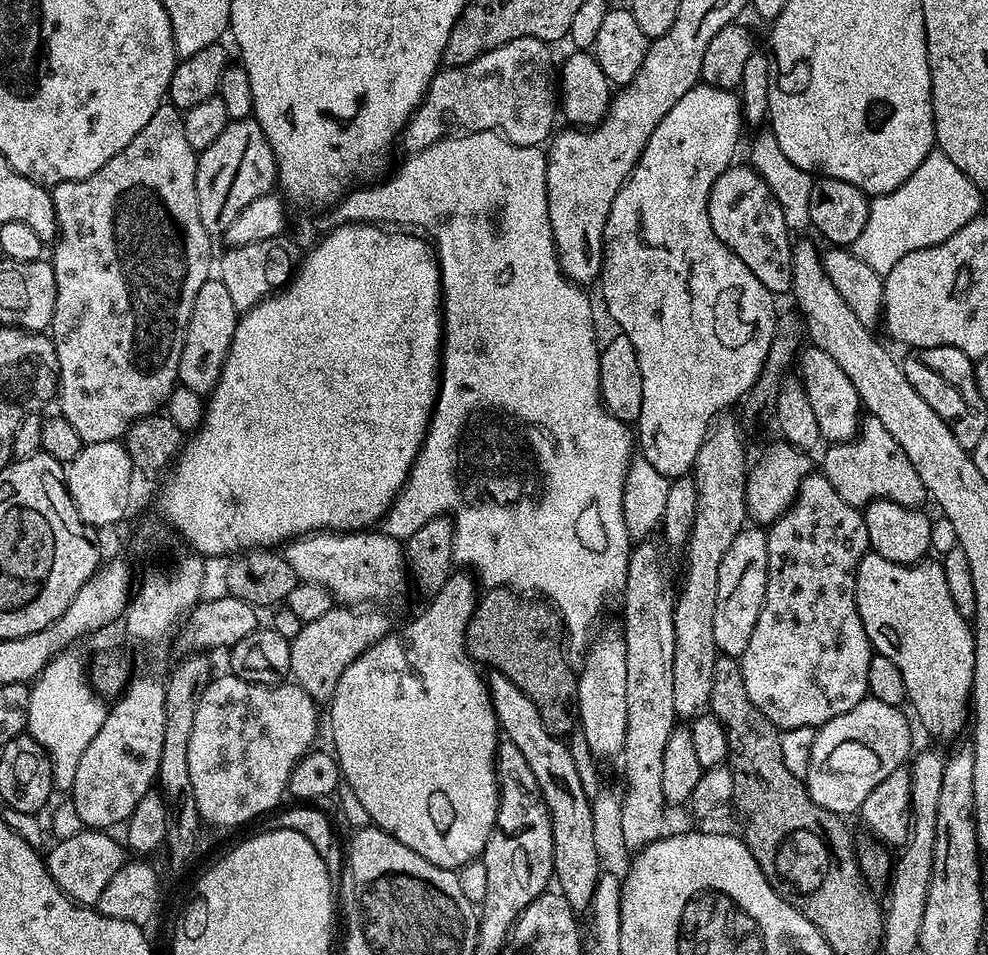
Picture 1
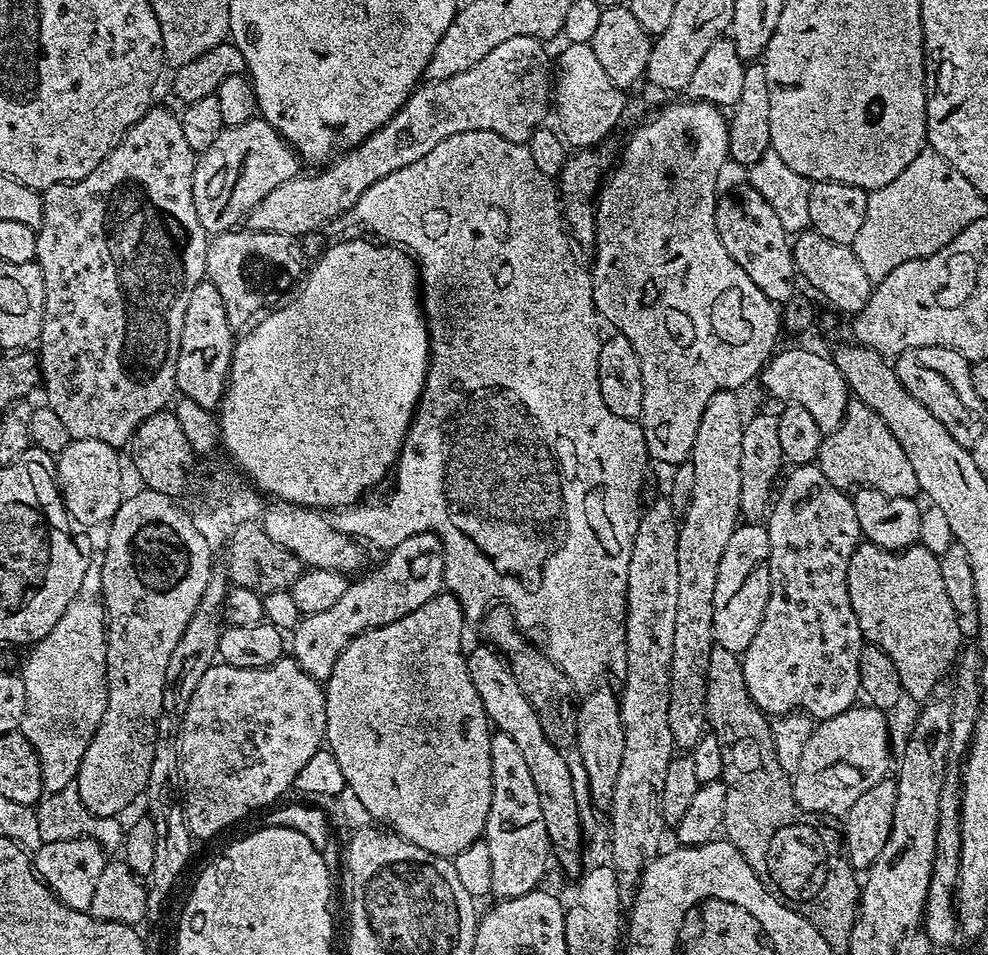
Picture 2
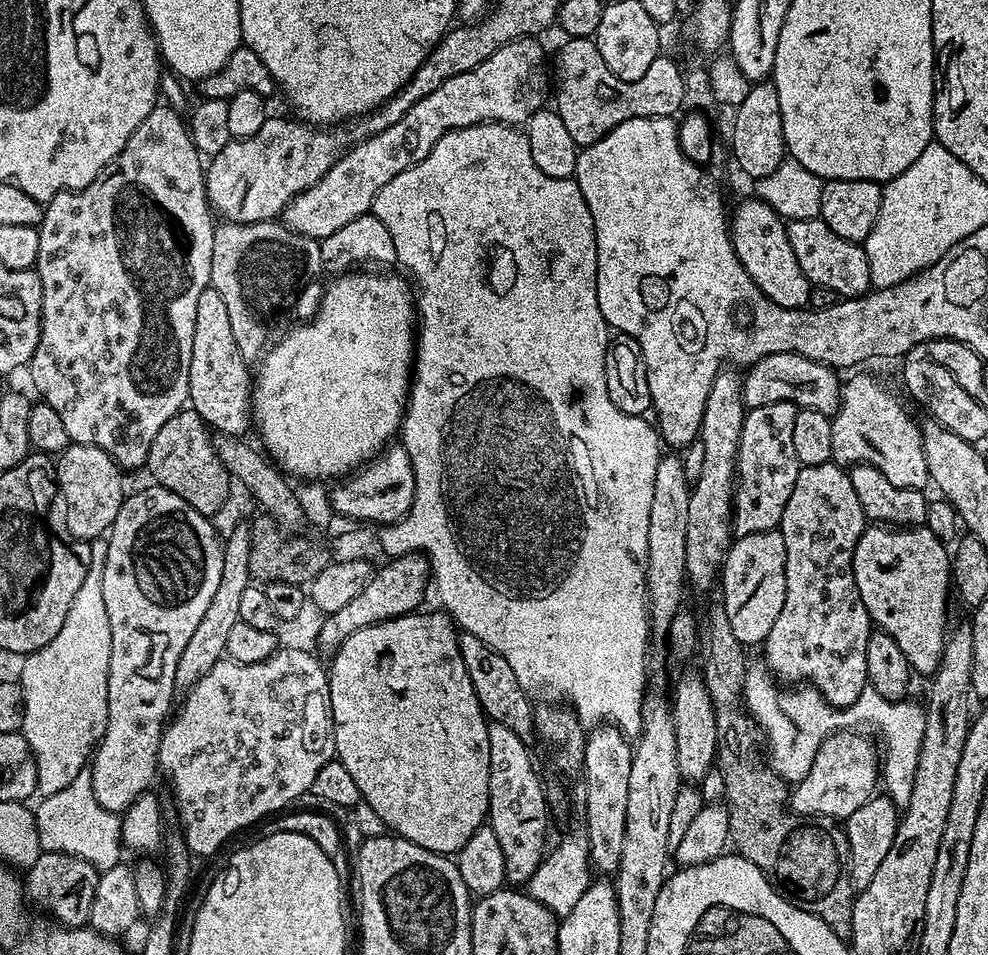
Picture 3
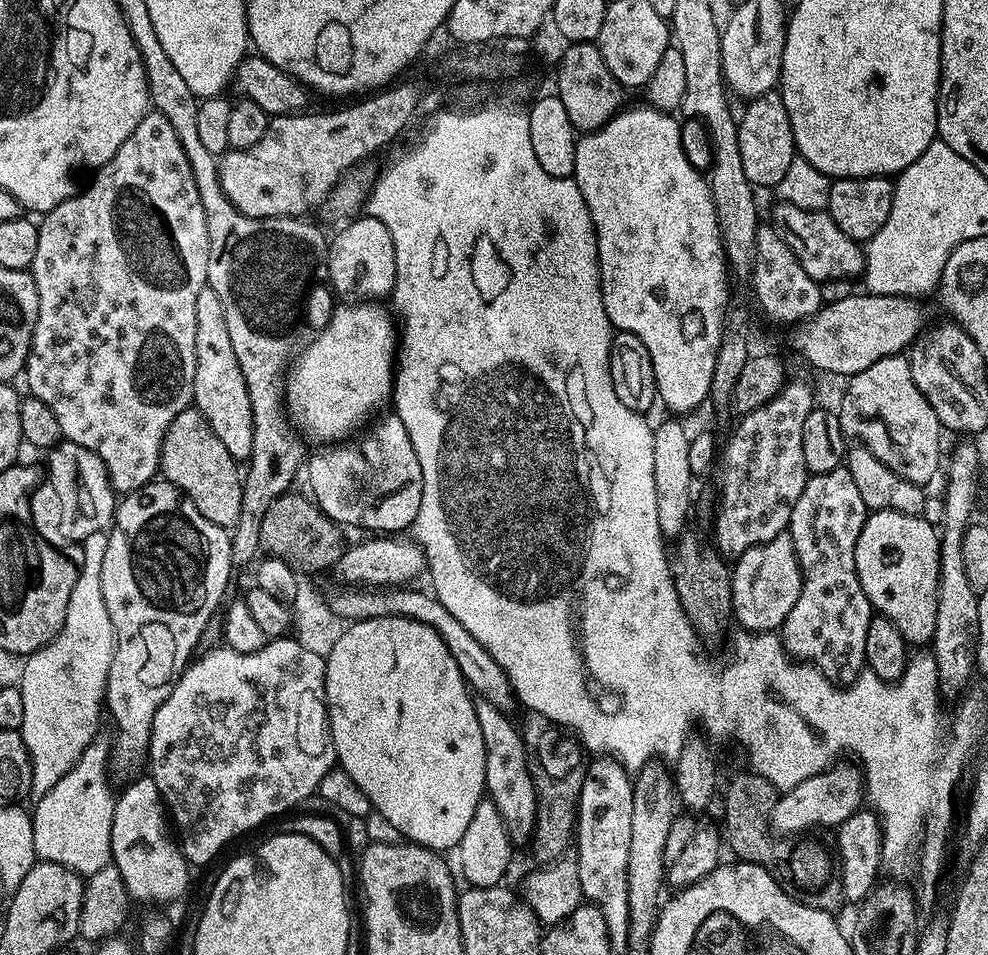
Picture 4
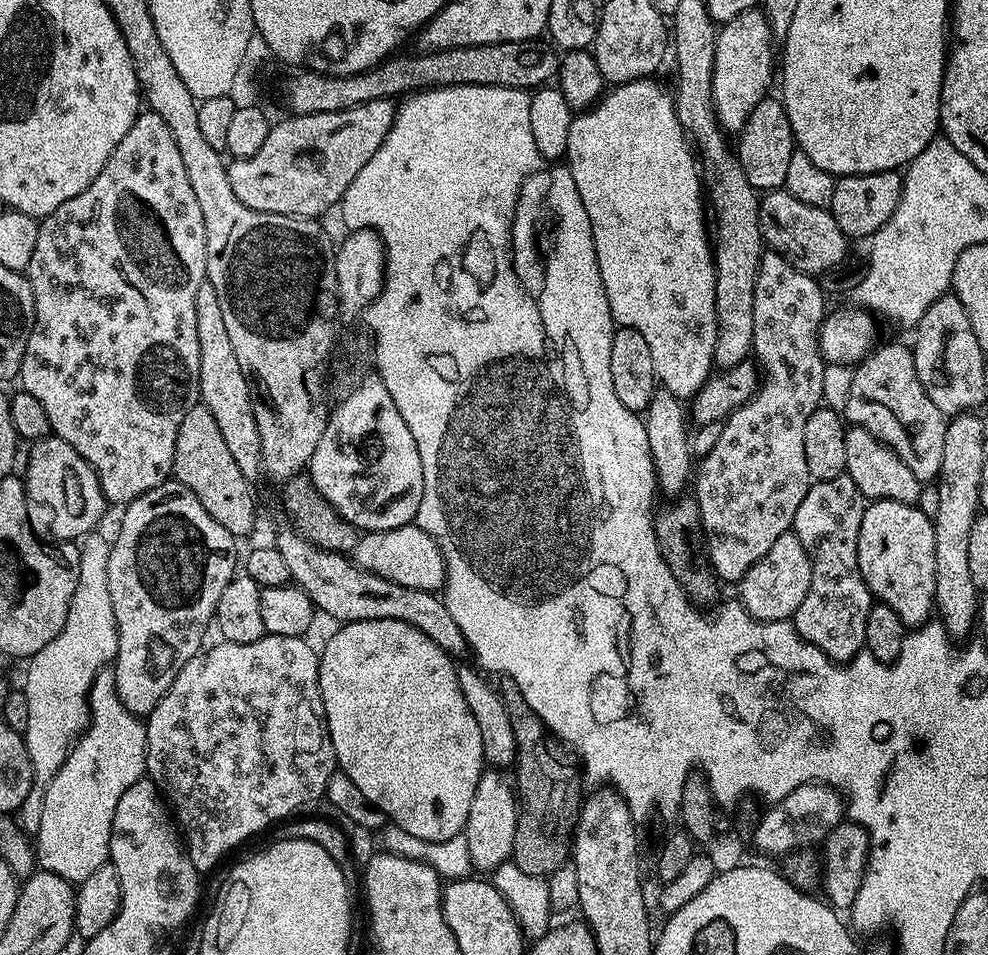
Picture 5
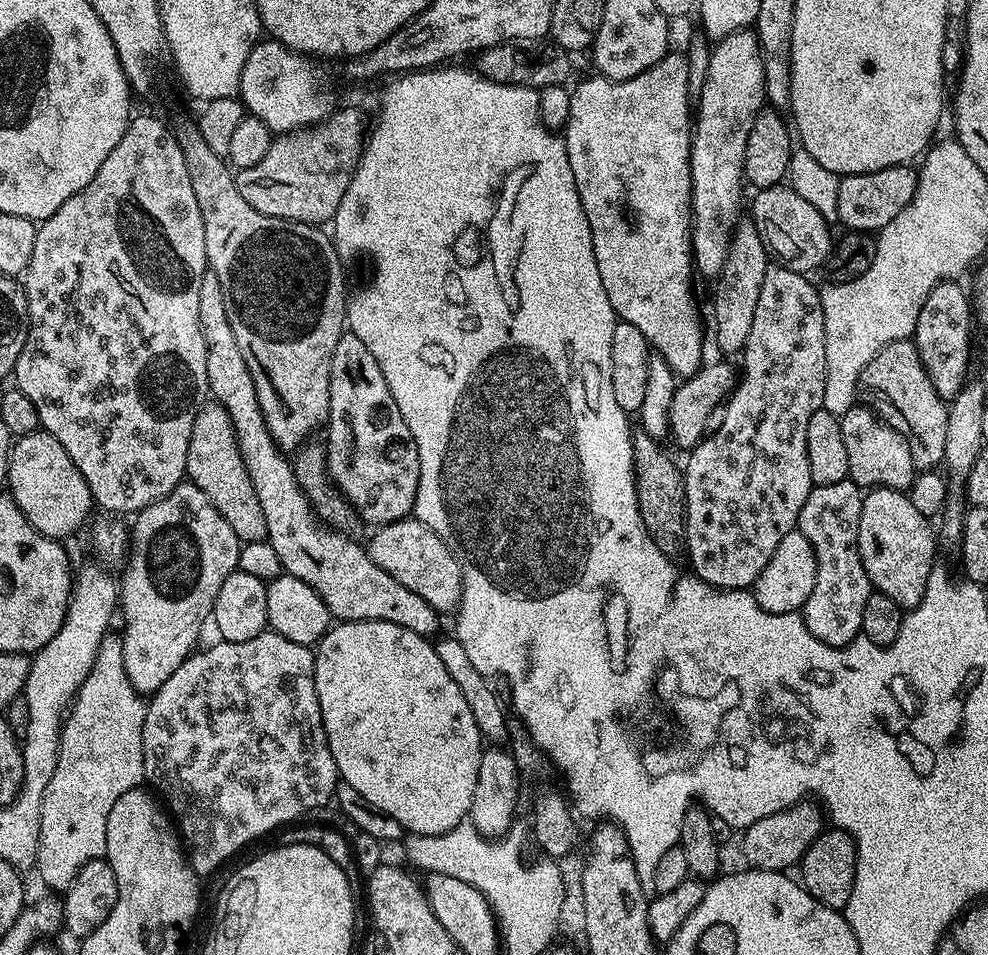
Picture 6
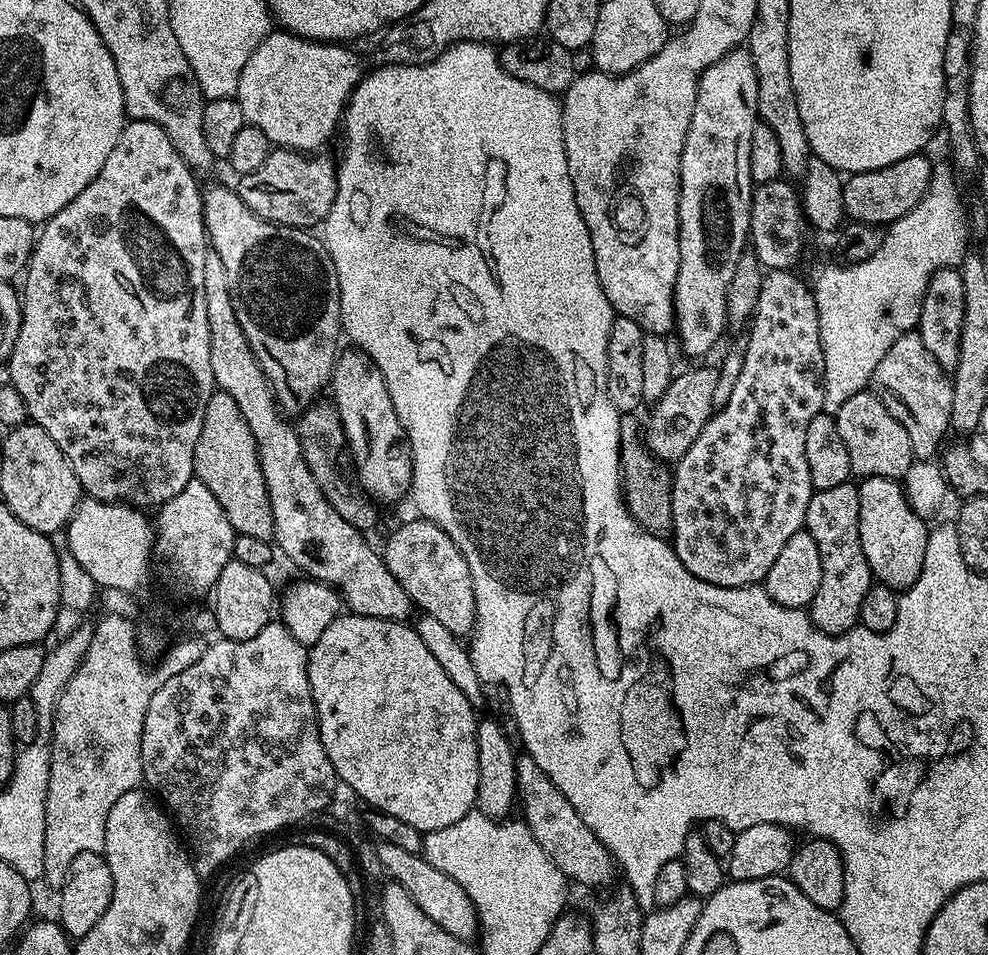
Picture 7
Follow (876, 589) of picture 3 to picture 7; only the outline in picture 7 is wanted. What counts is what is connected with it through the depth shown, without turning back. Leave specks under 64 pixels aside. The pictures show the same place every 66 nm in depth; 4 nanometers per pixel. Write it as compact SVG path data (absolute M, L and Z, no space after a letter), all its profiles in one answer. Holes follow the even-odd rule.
M866 476L858 487L862 554L866 554L866 562L879 583L893 590L906 589L920 576L926 558L929 525L910 508L901 481Z

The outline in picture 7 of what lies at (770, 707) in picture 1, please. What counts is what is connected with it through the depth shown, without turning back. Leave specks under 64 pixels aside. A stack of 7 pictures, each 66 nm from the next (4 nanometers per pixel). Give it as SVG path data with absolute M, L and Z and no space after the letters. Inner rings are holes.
M849 482L830 490L813 491L810 506L806 506L804 528L818 542L818 554L822 558L822 582L818 582L818 594L814 594L810 615L818 630L831 636L857 627L862 598L870 590L874 577L862 554L860 537L860 489Z

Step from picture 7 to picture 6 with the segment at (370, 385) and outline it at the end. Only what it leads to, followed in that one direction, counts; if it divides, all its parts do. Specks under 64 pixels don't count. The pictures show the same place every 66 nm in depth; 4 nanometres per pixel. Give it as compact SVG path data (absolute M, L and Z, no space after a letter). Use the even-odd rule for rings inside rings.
M351 329L341 331L338 343L334 348L334 355L331 358L330 366L330 410L328 411L328 419L326 421L326 433L328 432L328 440L325 441L325 452L327 454L328 475L332 479L332 483L340 489L340 492L355 506L355 510L359 515L372 526L381 524L391 524L396 520L405 519L415 507L417 488L420 485L420 463L418 462L417 443L414 442L413 434L410 428L402 418L402 412L398 409L397 403L394 402L394 396L390 394L389 386L386 385L385 375L382 374L381 367L378 366L377 359L374 354L370 354L370 350L363 345L362 340L358 338Z

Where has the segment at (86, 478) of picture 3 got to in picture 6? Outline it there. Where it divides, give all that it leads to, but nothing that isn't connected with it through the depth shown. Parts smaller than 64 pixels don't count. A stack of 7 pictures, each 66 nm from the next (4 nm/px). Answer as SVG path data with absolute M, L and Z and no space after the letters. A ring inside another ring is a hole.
M43 430L15 437L8 463L8 488L25 518L44 536L65 538L78 531L94 512L86 478L70 462L70 454L62 450L62 442Z

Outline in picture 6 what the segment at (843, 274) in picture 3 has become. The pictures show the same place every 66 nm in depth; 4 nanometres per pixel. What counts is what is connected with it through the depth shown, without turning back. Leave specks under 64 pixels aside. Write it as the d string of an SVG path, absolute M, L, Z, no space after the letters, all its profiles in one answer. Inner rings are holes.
M781 182L769 188L759 189L752 200L752 213L750 219L752 225L758 230L758 234L764 239L769 253L776 256L783 267L812 274L819 269L832 255L834 247L834 235L829 222L806 202L806 199L797 194L787 183Z

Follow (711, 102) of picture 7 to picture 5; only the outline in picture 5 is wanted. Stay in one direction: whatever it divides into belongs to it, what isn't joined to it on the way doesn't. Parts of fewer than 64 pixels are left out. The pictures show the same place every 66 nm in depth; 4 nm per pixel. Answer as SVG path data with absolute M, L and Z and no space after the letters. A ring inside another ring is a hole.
M759 7L738 14L717 31L712 105L725 133L739 134L746 126L746 118L750 118L750 110L754 110L754 106L758 106L758 102L762 102L769 95L768 87L772 84L772 43L774 43L772 31Z

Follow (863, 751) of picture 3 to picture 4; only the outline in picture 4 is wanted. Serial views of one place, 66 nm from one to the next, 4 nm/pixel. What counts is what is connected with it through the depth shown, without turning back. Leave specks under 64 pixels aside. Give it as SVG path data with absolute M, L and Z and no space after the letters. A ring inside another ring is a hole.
M837 762L825 772L814 774L814 778L806 778L806 782L802 782L798 787L787 789L777 799L772 811L770 827L773 833L804 834L807 833L804 832L807 828L816 828L819 824L839 826L846 822L846 818L861 811L862 801L865 799L861 769L855 763L844 763L852 762Z

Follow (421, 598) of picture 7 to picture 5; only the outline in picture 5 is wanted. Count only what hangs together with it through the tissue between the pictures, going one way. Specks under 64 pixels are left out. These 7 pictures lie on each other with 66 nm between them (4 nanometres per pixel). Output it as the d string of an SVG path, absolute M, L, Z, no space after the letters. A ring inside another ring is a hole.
M415 522L398 526L397 529L364 532L350 556L365 572L373 572L390 582L398 582L398 586L410 586L414 590L434 593L443 589L446 566L442 550L434 538Z

